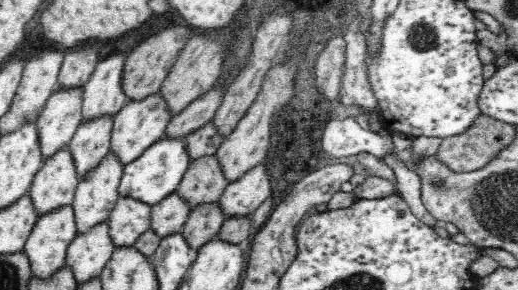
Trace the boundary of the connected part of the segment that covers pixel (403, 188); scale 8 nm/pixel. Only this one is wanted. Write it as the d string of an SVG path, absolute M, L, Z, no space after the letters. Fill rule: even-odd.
M396 153L392 156L386 156L382 159L388 164L395 173L396 181L394 181L394 193L399 195L409 205L411 212L424 224L434 226L438 220L424 207L421 200L421 180L419 174L406 166L400 161Z

